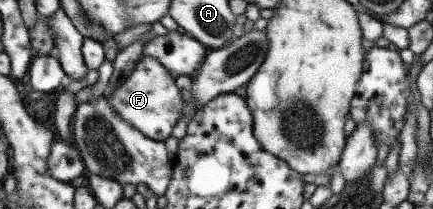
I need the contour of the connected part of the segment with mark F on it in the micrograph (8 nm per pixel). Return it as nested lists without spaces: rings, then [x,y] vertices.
[[[141,57],[128,79],[107,97],[120,118],[126,120],[130,127],[136,128],[154,141],[166,141],[172,135],[178,120],[182,118],[182,89],[176,85],[170,70],[156,57]]]

